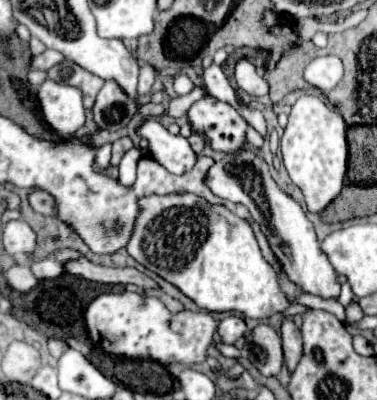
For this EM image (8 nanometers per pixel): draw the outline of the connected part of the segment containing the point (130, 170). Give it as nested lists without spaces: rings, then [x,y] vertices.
[[[132,148],[130,152],[126,152],[126,156],[122,158],[118,170],[120,170],[120,184],[124,184],[124,188],[132,188],[134,180],[136,180],[136,164],[140,160],[140,150],[138,148]]]

